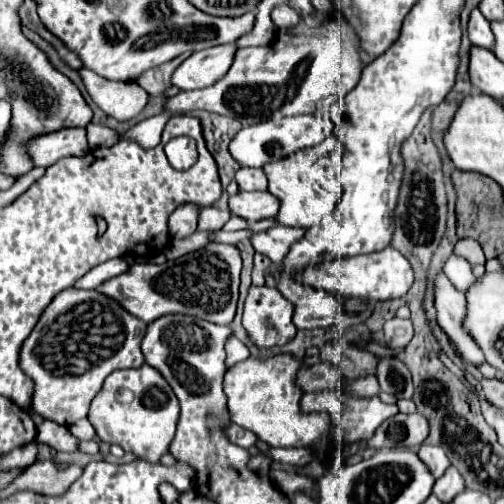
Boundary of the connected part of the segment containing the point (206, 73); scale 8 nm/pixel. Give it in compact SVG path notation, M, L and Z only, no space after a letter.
M217 45L211 49L195 51L175 69L171 77L173 87L181 91L193 91L213 85L231 67L235 49L235 45Z

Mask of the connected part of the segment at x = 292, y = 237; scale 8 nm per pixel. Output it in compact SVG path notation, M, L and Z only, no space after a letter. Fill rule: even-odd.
M271 227L267 231L261 231L257 235L251 237L251 245L255 249L255 253L261 253L265 257L269 257L275 265L283 263L283 257L289 253L291 245L295 241L299 241L305 235L303 229L295 229L295 227Z

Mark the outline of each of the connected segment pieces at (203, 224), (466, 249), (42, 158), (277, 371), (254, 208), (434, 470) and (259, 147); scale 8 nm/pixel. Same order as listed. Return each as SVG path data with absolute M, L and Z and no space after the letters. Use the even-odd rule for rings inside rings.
M203 207L199 209L199 231L217 231L227 223L229 217L229 211L219 211L217 207Z
M459 239L457 245L455 245L455 253L457 253L457 255L463 255L471 265L473 265L473 263L485 265L483 249L481 249L481 245L479 245L475 239Z
M61 129L57 133L41 135L29 143L29 155L35 167L49 167L63 157L85 157L89 143L85 129Z
M277 355L271 359L245 359L237 363L233 369L225 373L225 395L227 395L227 409L231 413L231 423L241 425L257 435L259 441L267 443L269 447L307 447L307 449L321 452L322 443L329 433L331 419L327 413L313 413L313 415L303 415L299 411L299 399L301 399L301 389L295 389L295 375L299 371L301 363L291 357L291 355Z
M239 191L237 195L229 197L229 209L237 217L253 223L275 217L279 211L279 201L269 191Z
M421 445L421 449L419 449L419 457L423 459L423 463L427 465L427 469L431 471L431 475L433 475L435 479L439 479L439 477L447 471L447 467L451 465L449 459L447 459L447 455L445 455L445 451L443 451L441 447Z
M297 115L297 117L269 119L251 127L243 127L237 133L237 137L229 143L229 153L241 167L263 167L271 161L279 161L281 157L289 157L291 153L313 147L321 143L325 137L329 137L331 133L333 133L333 125L329 117Z

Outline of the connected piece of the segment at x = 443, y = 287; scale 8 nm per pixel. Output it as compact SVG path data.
M443 271L437 273L435 283L435 311L437 311L437 323L441 329L455 341L459 353L463 359L471 361L473 365L479 365L485 361L483 351L477 347L477 343L467 335L463 329L465 319L465 295L453 287L453 283L447 279Z

